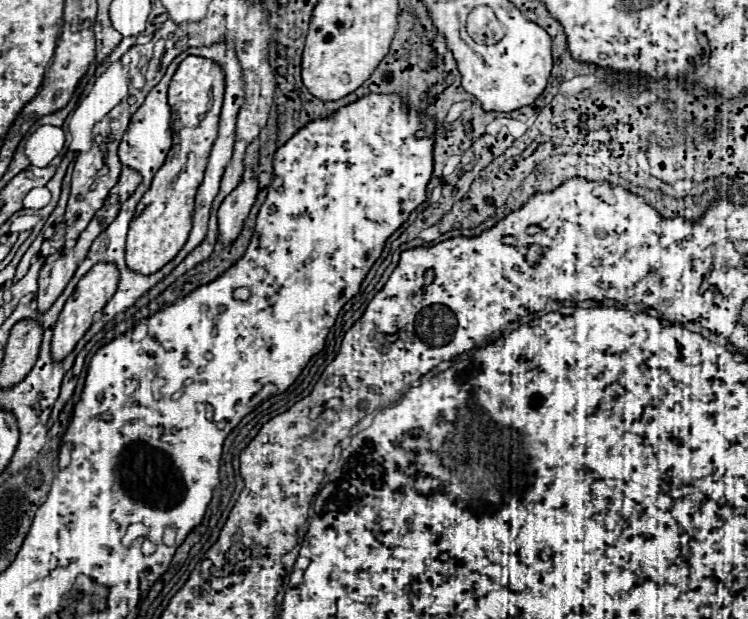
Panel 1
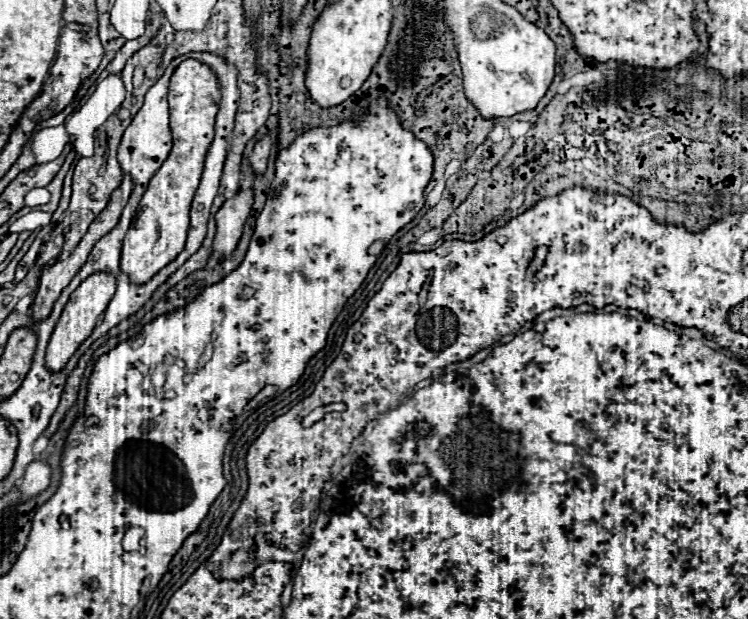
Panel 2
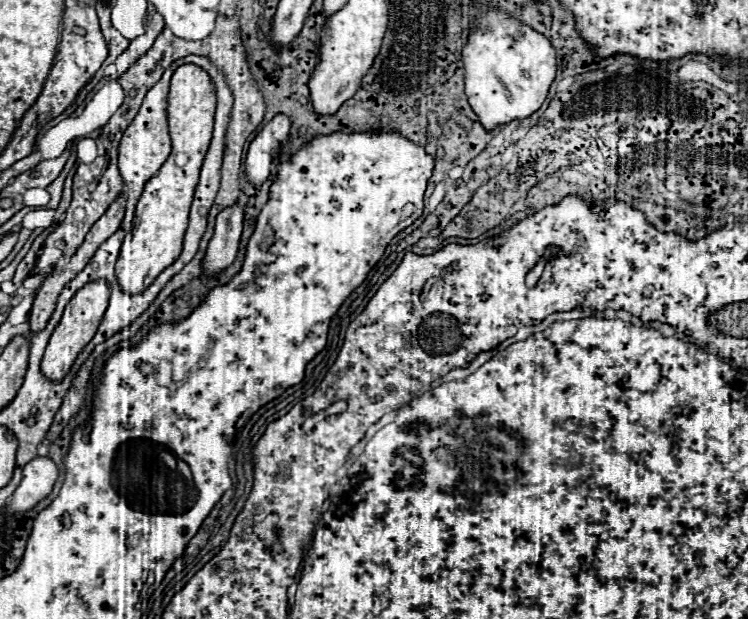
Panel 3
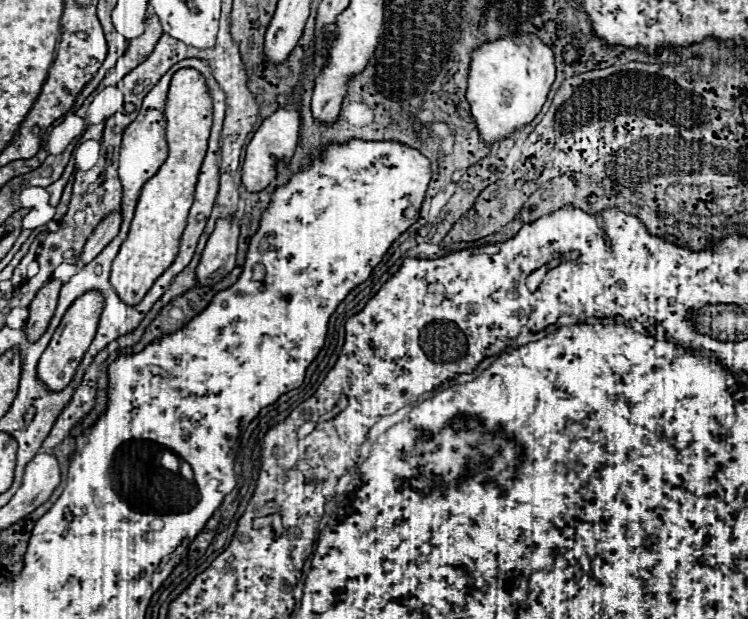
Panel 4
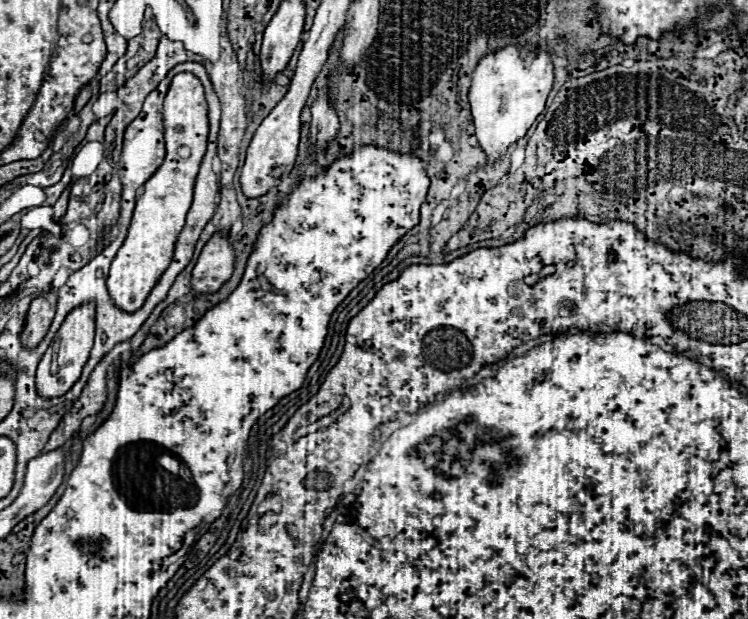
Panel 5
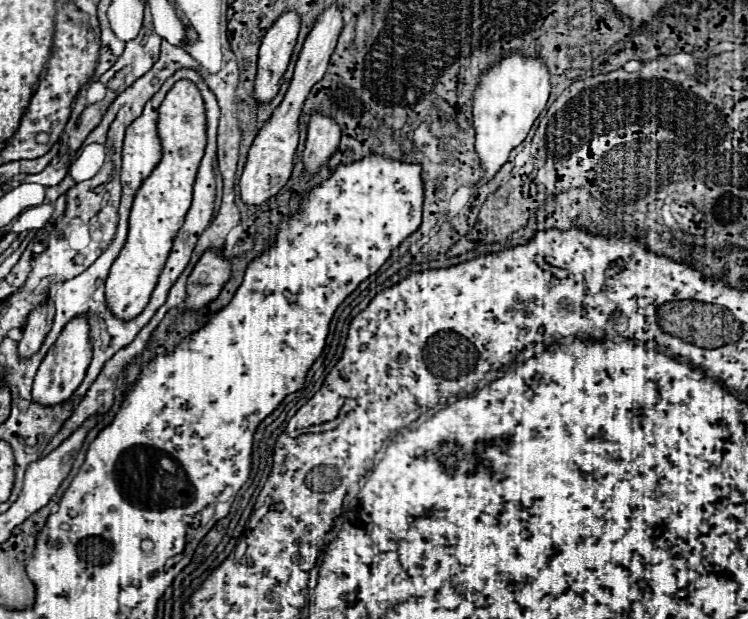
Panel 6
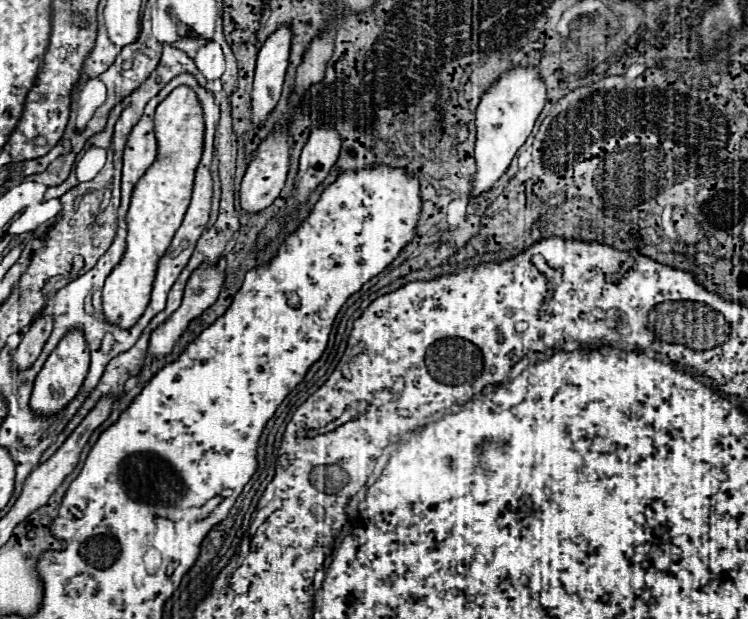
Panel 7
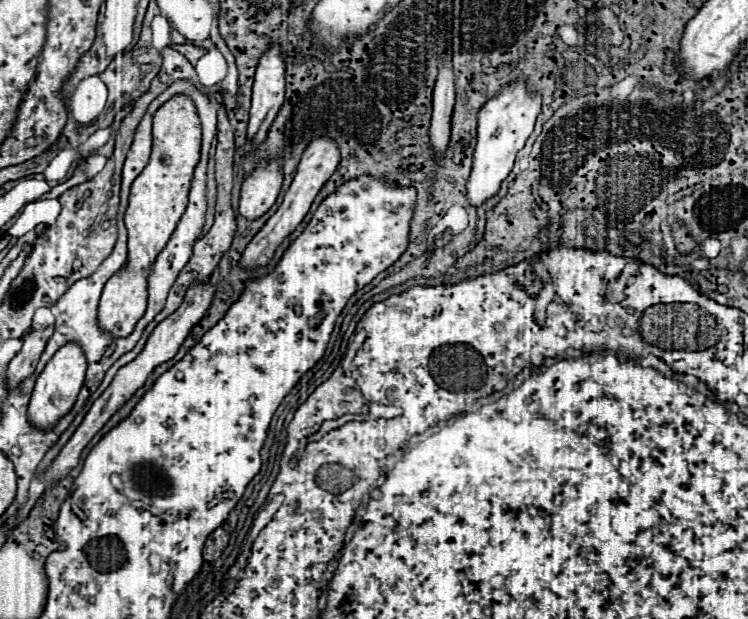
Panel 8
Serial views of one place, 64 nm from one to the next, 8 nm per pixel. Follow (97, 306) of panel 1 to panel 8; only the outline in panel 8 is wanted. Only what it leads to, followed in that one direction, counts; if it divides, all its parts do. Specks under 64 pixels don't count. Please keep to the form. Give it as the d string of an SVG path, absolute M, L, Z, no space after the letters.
M78 344L62 346L36 380L28 406L30 424L34 424L34 428L42 428L44 432L50 432L50 428L54 428L54 424L58 424L58 420L72 410L76 396L84 384L84 374L86 374L86 358L80 346Z

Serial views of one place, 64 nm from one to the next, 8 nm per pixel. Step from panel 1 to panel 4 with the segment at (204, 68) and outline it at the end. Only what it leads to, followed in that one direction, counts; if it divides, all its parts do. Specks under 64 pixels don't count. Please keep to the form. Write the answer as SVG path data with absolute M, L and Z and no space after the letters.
M192 68L178 70L172 76L170 92L168 92L168 98L166 98L168 158L160 166L160 170L144 184L142 194L138 198L136 212L134 212L134 220L130 224L128 238L122 242L120 252L118 252L118 256L114 258L114 264L112 264L110 284L112 284L112 288L118 294L118 298L124 304L130 304L130 306L138 304L138 300L142 300L142 296L146 296L146 292L152 288L154 280L158 276L162 276L162 272L166 272L166 268L170 268L170 264L174 262L174 258L178 254L180 236L182 236L182 232L186 228L186 218L188 218L188 210L190 210L192 200L194 200L194 188L196 188L196 182L198 182L200 166L202 166L202 160L206 156L210 126L212 126L212 98L208 96L208 88L206 88L204 78Z

